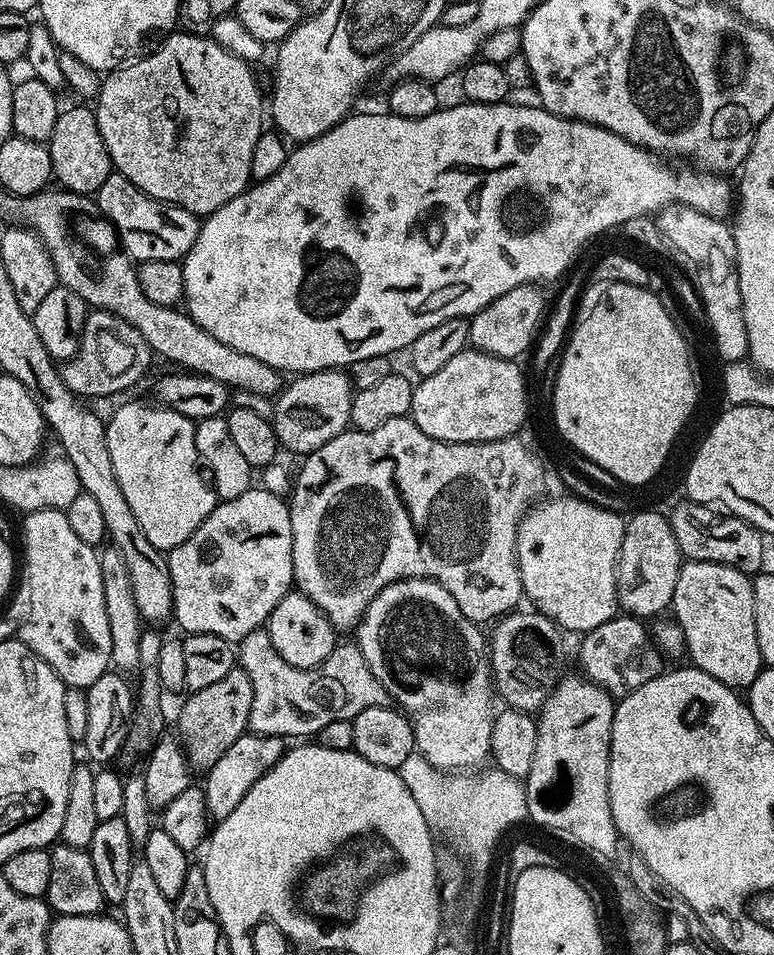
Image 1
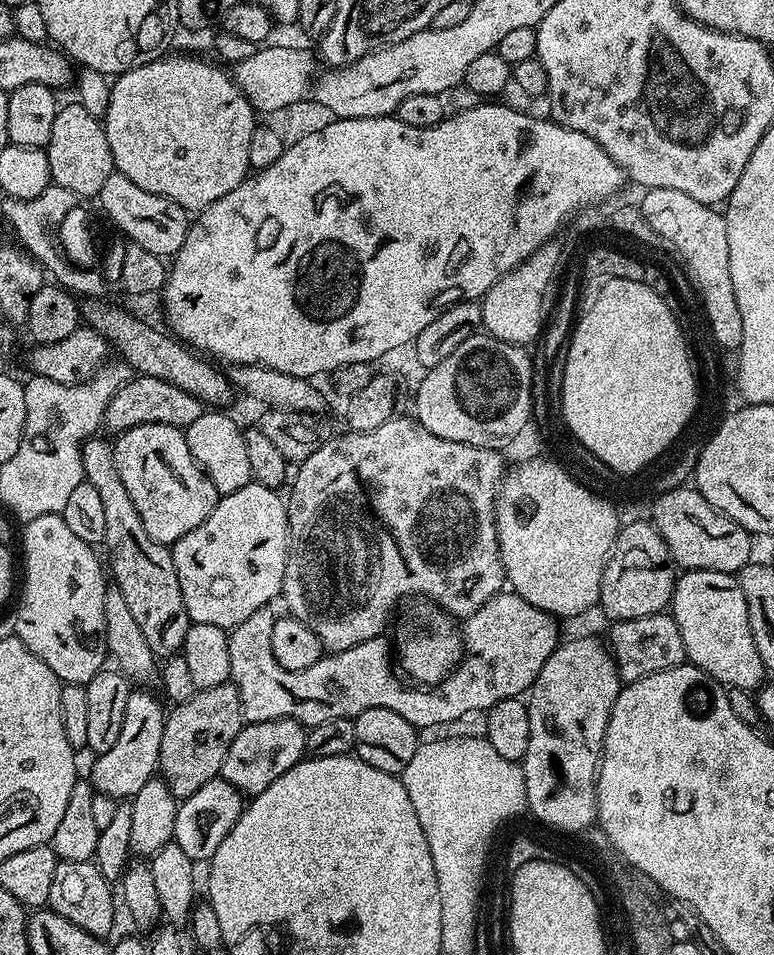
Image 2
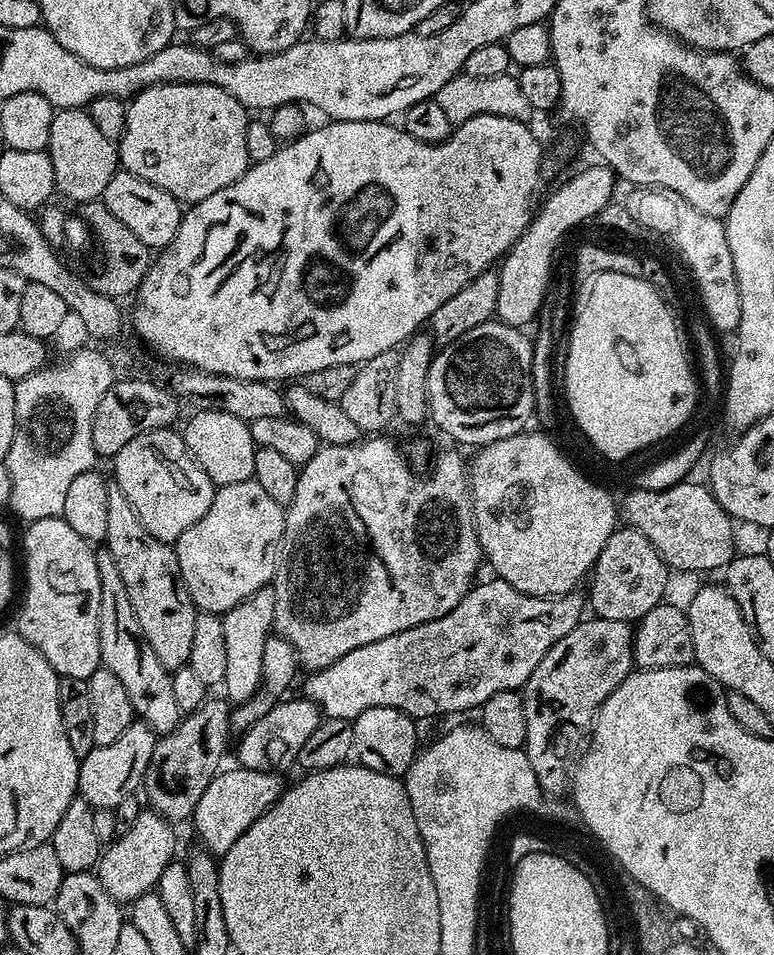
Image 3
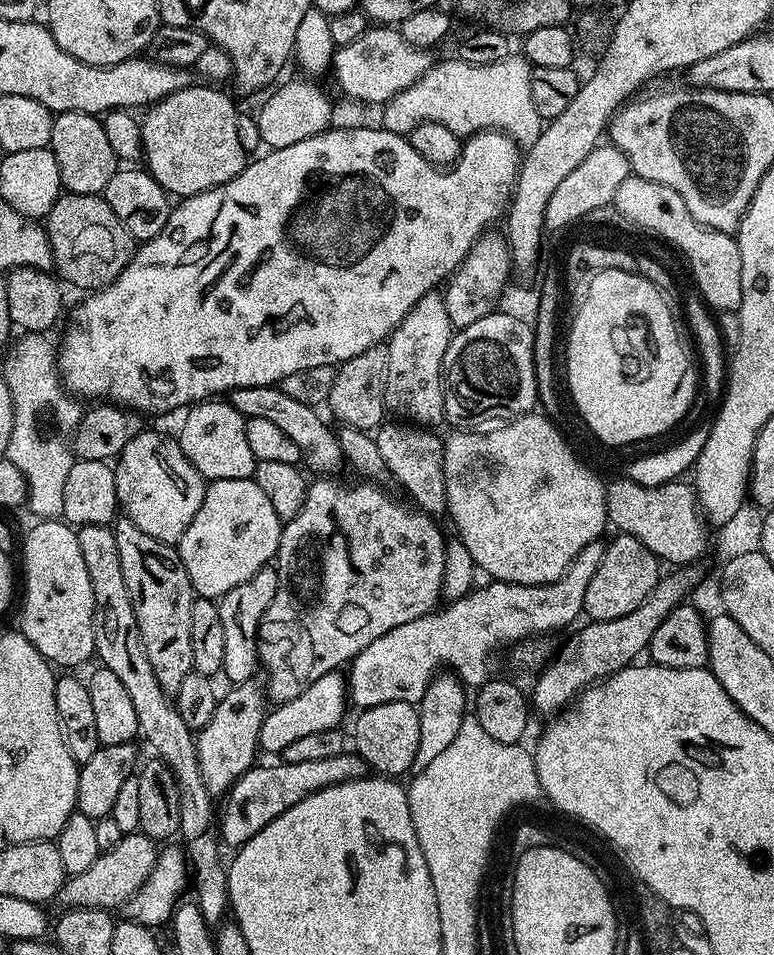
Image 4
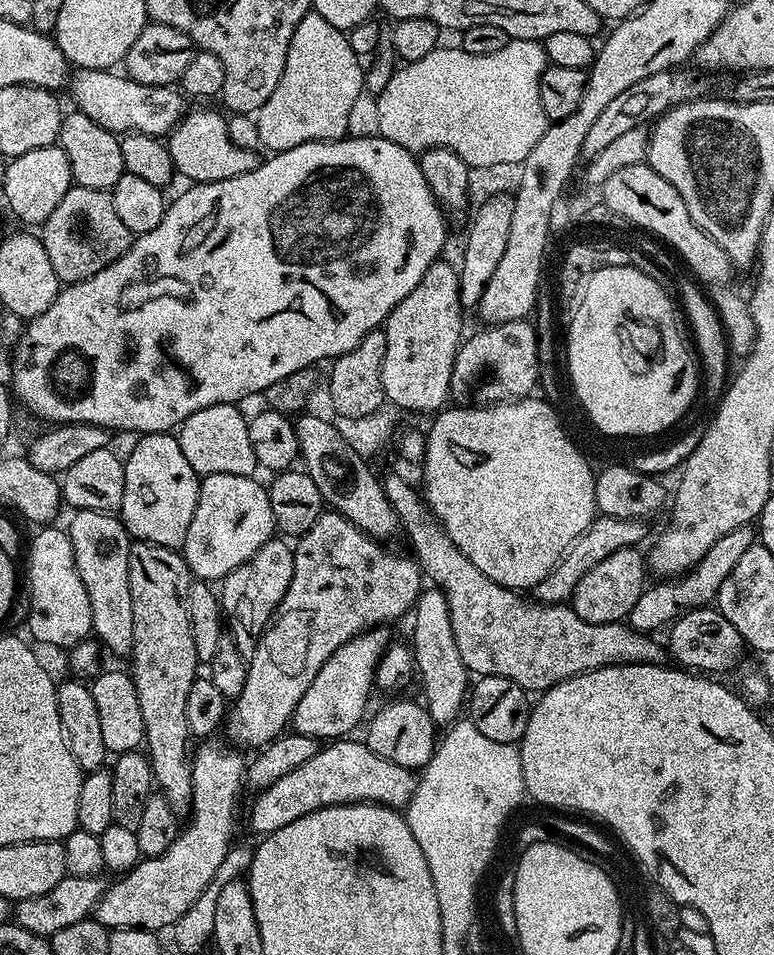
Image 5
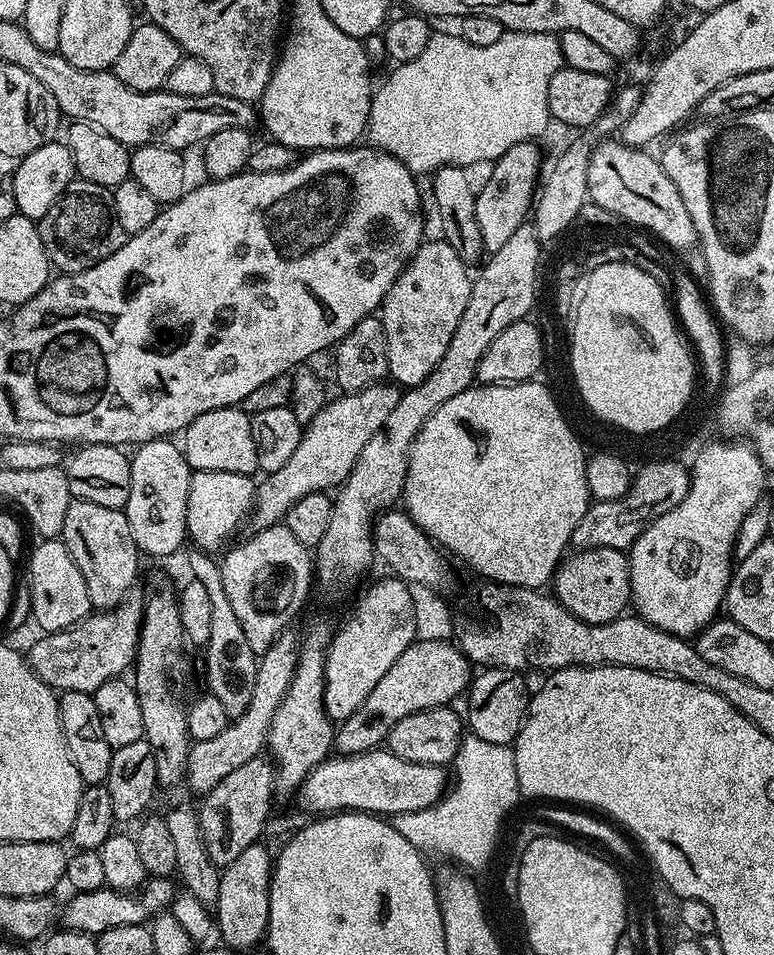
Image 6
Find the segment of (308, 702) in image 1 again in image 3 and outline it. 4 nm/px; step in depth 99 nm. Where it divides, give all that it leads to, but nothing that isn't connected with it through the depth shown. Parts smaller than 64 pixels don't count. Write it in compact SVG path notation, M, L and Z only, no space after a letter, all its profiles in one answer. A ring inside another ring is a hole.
M491 579L472 587L450 614L410 630L390 634L366 646L358 646L358 650L350 650L350 654L344 656L342 666L320 669L314 676L316 707L327 718L353 721L358 714L374 706L390 706L402 710L417 722L423 722L431 716L448 716L451 712L468 712L471 708L476 710L494 698L494 694L523 689L530 674L534 674L534 666L542 662L546 650L550 650L558 638L566 638L566 634L580 624L586 612L586 600L579 591L551 598L531 596L514 590L514 586L504 580ZM275 587L259 588L250 598L238 602L229 612L223 613L222 631L226 637L226 674L222 685L223 695L233 705L249 700L260 689L262 678L262 646L266 646L273 631L272 619L276 605Z

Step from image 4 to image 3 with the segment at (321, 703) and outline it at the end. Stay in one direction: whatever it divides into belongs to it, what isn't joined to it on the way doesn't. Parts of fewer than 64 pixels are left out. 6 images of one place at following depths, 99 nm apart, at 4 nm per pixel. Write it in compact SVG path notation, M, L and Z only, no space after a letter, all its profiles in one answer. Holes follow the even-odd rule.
M281 699L258 722L254 722L252 728L243 729L240 745L236 748L236 756L239 767L250 770L262 770L263 772L276 772L284 770L280 768L293 767L298 758L298 750L306 743L306 738L318 730L322 719L322 713L311 699L288 700Z

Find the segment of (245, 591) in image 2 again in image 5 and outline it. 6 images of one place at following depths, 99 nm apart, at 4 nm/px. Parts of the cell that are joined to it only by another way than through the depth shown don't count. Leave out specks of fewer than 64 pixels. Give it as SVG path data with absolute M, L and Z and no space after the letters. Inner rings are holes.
M210 474L201 479L198 502L194 506L194 518L190 518L190 530L186 530L182 549L188 571L195 579L205 582L223 581L225 576L245 564L267 540L273 539L276 523L270 510L268 489L258 481L259 479L238 474Z

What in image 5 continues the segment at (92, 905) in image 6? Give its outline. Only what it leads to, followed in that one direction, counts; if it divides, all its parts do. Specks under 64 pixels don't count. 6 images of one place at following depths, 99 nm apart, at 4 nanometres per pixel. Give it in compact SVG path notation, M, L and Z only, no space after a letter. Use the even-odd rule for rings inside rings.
M205 739L192 757L192 811L187 821L188 829L177 835L166 854L141 859L117 879L120 880L117 884L105 887L94 913L95 920L102 927L109 930L145 928L148 932L156 932L171 924L172 927L179 925L186 910L217 873L222 858L234 844L232 819L236 816L240 787L243 789L246 784L245 753L239 747L218 739Z

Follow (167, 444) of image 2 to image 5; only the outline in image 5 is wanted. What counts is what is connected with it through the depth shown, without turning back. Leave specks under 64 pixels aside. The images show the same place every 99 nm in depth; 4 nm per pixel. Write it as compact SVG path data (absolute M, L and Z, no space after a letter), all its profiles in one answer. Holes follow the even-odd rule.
M150 432L139 437L132 453L124 460L124 493L118 515L129 537L163 548L183 549L190 518L198 502L201 477L186 462L175 435Z

